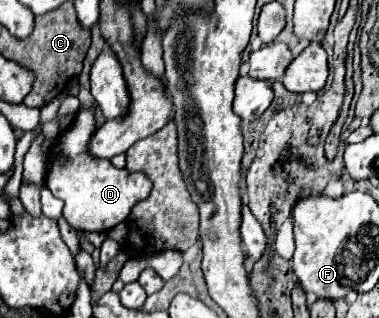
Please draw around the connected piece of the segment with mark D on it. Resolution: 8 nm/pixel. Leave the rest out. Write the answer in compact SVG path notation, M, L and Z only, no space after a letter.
M94 108L78 110L76 122L60 134L60 146L52 150L52 156L66 156L68 162L48 168L46 186L50 192L64 202L64 218L72 228L90 230L90 232L108 232L116 224L126 222L134 204L144 200L150 194L150 180L142 172L118 170L110 160L92 158L86 152L88 140L94 134Z

